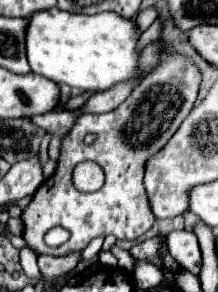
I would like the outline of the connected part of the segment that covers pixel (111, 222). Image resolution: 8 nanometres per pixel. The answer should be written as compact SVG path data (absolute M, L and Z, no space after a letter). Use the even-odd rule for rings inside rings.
M176 53L162 59L160 65L130 93L130 97L114 111L104 115L82 115L62 141L56 173L46 179L30 205L22 211L24 239L38 255L68 255L82 251L92 239L114 235L116 239L134 241L154 225L148 197L142 185L148 157L154 157L194 107L200 85L200 73L190 59ZM94 135L94 143L86 145L84 137ZM82 161L94 161L104 169L106 183L96 193L80 193L72 185L72 171ZM52 227L70 231L70 239L60 247L46 247L44 233Z

